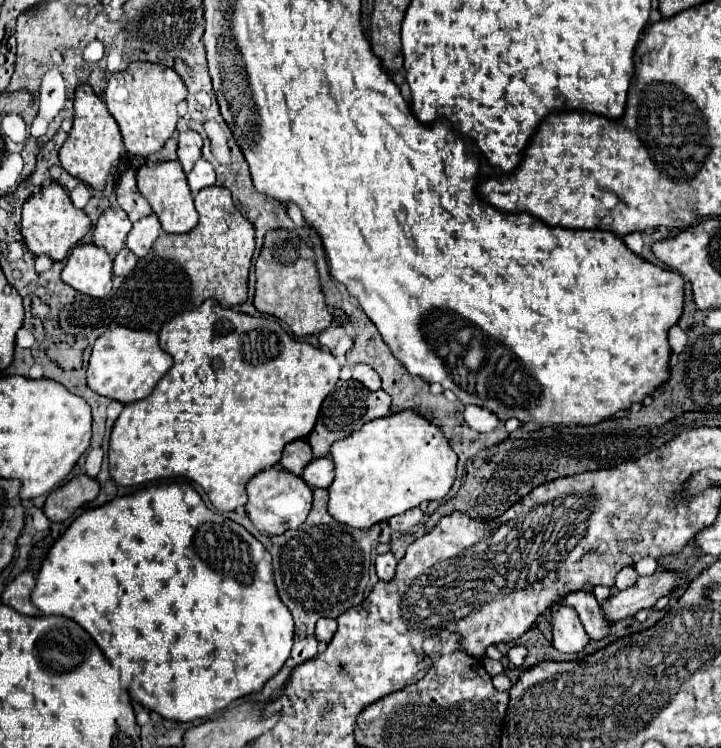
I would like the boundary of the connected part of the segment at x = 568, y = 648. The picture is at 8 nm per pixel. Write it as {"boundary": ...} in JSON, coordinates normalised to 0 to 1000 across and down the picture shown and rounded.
{"boundary":[[[779,805],[766,813],[766,845],[768,866],[782,874],[802,874],[818,858],[796,813],[782,810]]]}

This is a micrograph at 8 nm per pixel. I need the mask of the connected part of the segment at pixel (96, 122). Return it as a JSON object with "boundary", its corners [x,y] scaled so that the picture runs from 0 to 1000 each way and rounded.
{"boundary":[[[122,112],[108,115],[108,120],[103,126],[103,168],[94,179],[94,187],[83,198],[86,225],[97,235],[128,249],[130,254],[141,254],[147,249],[147,238],[153,233],[155,219],[169,206],[169,198],[172,198],[172,193],[169,193],[166,171],[164,171],[158,155],[153,155],[147,136],[139,134]]]}

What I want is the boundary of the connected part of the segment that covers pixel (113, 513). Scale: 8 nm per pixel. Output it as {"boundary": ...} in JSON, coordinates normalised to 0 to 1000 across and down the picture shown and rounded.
{"boundary":[[[244,644],[211,647],[186,660],[158,666],[136,679],[117,682],[97,701],[97,706],[78,722],[64,749],[58,751],[50,786],[44,791],[44,807],[58,821],[92,824],[92,826],[105,829],[105,834],[111,834],[130,853],[130,858],[141,866],[144,877],[166,898],[166,917],[178,922],[180,933],[194,939],[200,947],[222,955],[225,960],[244,963],[244,965],[266,965],[266,963],[291,960],[294,955],[311,949],[319,939],[336,930],[361,925],[366,914],[394,890],[405,869],[408,829],[383,791],[374,738],[338,703],[316,695],[305,684],[288,682],[277,660],[264,647],[244,647]]]}

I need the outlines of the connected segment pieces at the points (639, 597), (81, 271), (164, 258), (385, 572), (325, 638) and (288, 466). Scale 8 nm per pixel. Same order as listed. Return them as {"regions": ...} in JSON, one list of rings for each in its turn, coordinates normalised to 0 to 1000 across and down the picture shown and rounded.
{"regions":[[[[910,765],[904,770],[885,770],[879,783],[846,797],[835,807],[835,818],[846,834],[857,832],[868,824],[879,824],[890,813],[904,813],[913,799],[946,786],[949,778],[951,775],[946,775],[940,765]]],[[[133,326],[100,334],[86,361],[86,374],[122,396],[147,396],[155,385],[155,345]]],[[[302,249],[283,251],[272,259],[269,270],[277,286],[275,302],[258,313],[225,313],[214,324],[205,342],[191,348],[189,358],[172,372],[169,382],[153,401],[155,430],[161,430],[153,436],[175,436],[189,441],[222,444],[225,433],[230,433],[236,425],[275,412],[275,406],[280,406],[286,398],[305,404],[311,412],[322,412],[341,404],[344,364],[347,364],[347,348],[352,337],[352,302],[327,281],[316,251],[302,251]]],[[[544,738],[530,741],[530,743],[521,743],[519,757],[521,757],[521,767],[524,767],[524,773],[527,773],[530,778],[538,778],[538,775],[544,775],[544,773],[546,773],[549,746],[546,746],[546,741],[544,741]]],[[[447,826],[447,829],[441,829],[441,834],[438,834],[436,850],[438,850],[441,858],[458,858],[460,850],[463,850],[463,845],[466,845],[466,829],[460,829],[460,826]]],[[[408,588],[402,594],[397,594],[391,612],[388,612],[388,623],[405,634],[419,634],[419,628],[427,623],[427,618],[433,615],[433,604],[424,588]]]]}

